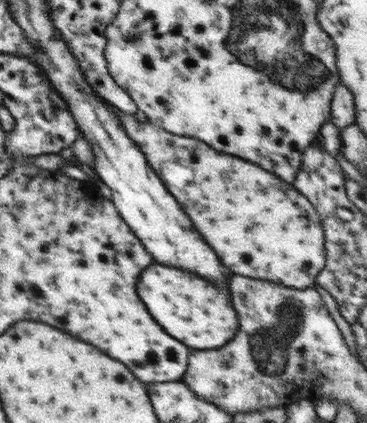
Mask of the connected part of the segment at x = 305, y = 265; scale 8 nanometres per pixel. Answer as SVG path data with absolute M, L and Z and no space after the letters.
M106 104L118 115L170 193L182 207L187 205L187 213L195 217L199 233L223 257L225 267L237 275L259 277L295 289L315 286L319 271L326 267L322 219L313 203L295 186L259 165L225 155L204 141L169 133L149 121L139 121L136 113L131 115Z

